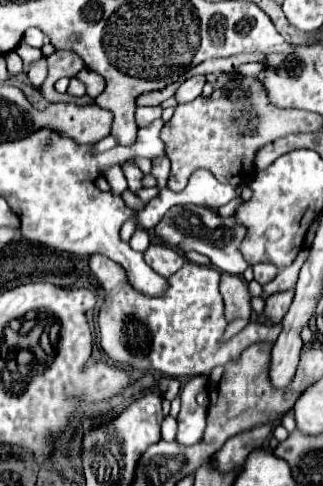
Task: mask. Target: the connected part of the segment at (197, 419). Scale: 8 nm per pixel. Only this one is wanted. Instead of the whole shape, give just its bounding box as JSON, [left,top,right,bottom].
[176,375,208,445]

